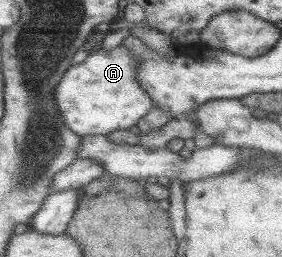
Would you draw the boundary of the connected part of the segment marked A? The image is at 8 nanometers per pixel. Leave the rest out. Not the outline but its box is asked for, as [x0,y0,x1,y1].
[55,45,155,136]

